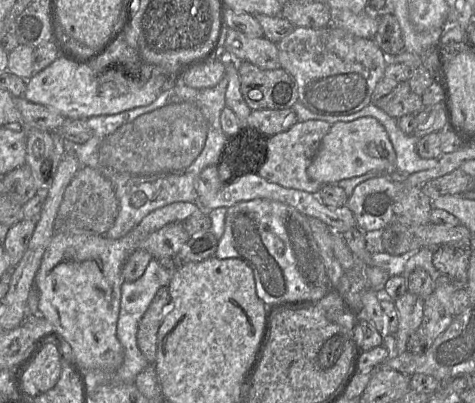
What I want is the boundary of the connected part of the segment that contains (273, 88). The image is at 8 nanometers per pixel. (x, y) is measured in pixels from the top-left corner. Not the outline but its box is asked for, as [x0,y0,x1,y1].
[238,61,298,110]

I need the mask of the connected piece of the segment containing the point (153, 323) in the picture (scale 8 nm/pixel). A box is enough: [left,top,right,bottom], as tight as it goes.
[137,287,171,364]

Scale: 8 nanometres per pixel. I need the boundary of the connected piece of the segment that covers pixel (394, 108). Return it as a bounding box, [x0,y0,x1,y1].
[375,81,423,119]

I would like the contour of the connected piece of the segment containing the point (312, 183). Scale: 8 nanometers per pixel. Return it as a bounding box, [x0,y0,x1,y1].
[259,120,331,194]

